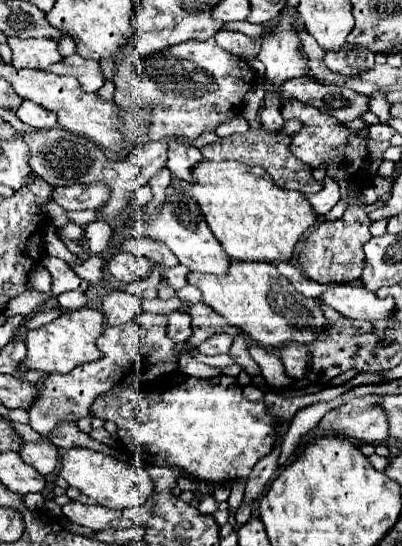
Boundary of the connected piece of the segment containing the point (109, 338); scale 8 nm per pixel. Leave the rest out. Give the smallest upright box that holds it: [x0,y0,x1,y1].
[29,312,179,436]

